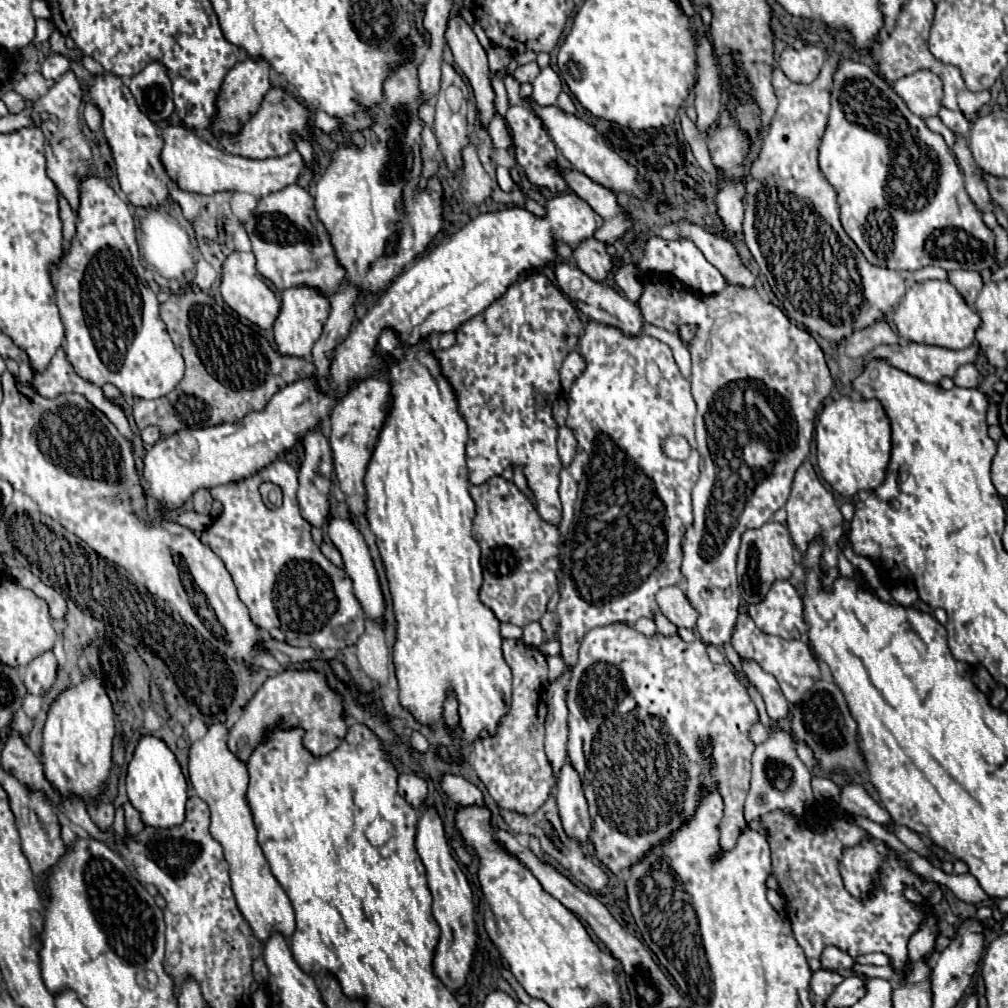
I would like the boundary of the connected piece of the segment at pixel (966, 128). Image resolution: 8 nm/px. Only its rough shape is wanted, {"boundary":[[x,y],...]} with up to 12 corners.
{"boundary":[[942,108],[938,116],[952,132],[968,136],[970,122],[962,112]]}

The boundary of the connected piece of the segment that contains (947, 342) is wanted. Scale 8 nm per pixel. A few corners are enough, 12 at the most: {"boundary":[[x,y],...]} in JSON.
{"boundary":[[948,280],[914,284],[898,334],[970,348],[982,318]]}

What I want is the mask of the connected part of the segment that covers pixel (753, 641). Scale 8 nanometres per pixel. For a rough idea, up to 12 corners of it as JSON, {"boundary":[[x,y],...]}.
{"boundary":[[738,616],[732,646],[796,704],[820,678],[806,642],[768,636]]}

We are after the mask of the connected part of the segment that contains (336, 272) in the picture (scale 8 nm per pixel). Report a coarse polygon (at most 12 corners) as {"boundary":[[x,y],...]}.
{"boundary":[[290,184],[244,226],[278,292],[346,284],[314,196]]}

